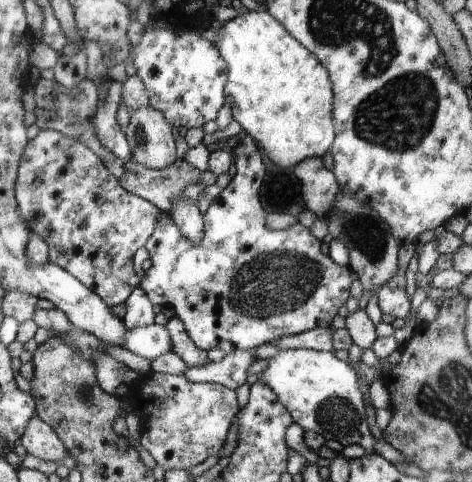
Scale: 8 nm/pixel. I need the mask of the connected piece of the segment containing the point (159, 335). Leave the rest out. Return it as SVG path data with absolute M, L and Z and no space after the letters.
M156 322L145 327L129 329L126 336L123 346L150 361L172 351L168 329Z

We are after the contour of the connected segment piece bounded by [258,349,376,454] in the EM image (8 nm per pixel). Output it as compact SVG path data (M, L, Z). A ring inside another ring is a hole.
M282 349L278 355L269 359L267 368L261 372L260 383L269 385L281 403L292 413L293 422L300 424L304 431L312 431L325 437L325 440L337 440L344 447L350 444L362 446L365 452L373 452L376 442L368 430L364 400L358 386L358 375L348 362L340 362L331 351L315 351L314 349Z

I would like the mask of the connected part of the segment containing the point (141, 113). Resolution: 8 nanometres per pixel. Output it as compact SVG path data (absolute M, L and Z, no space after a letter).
M152 107L133 111L125 137L132 151L132 162L152 170L162 170L176 160L172 126Z

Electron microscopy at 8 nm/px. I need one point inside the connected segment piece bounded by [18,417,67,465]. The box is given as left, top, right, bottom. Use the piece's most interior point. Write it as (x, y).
(40, 441)

